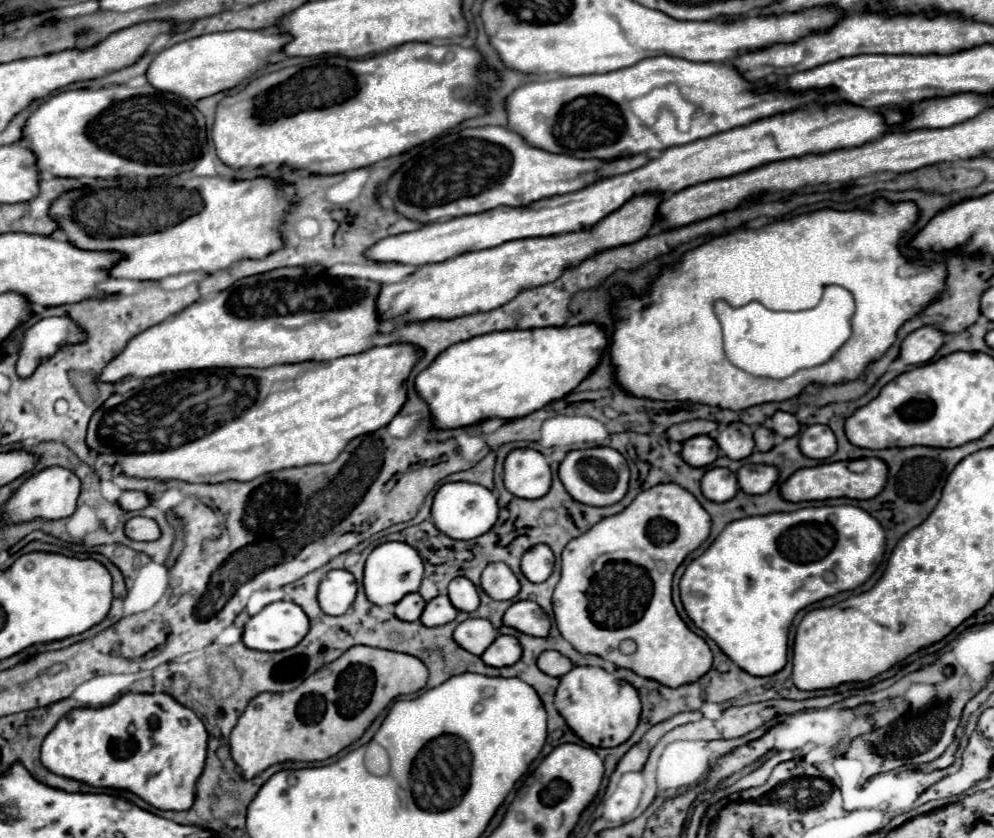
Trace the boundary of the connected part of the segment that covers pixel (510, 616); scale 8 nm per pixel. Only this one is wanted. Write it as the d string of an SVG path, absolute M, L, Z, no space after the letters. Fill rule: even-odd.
M515 602L503 614L503 624L529 636L547 636L551 622L535 602Z

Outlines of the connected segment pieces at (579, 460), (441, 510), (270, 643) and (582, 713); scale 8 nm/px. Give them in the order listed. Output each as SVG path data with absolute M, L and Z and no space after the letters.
M597 446L589 450L571 450L559 464L559 478L565 490L581 504L589 506L609 506L619 502L627 494L629 468L625 458L607 446Z
M471 482L443 484L433 498L431 520L439 532L455 540L471 540L485 534L497 520L497 498L491 490Z
M273 602L249 618L243 644L259 652L289 650L309 632L309 618L295 602Z
M575 666L561 678L555 692L555 708L569 728L593 748L615 748L623 744L635 732L641 716L639 692L629 682L591 666Z

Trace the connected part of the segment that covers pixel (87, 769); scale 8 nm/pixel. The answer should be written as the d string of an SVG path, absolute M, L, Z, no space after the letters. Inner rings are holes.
M127 692L101 708L75 708L63 716L47 734L41 748L41 762L51 772L91 786L129 790L159 810L189 810L195 798L195 784L205 768L207 730L197 714L179 704L171 694Z

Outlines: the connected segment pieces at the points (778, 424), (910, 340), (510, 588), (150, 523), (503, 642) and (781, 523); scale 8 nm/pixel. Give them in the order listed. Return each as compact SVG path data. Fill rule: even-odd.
M775 412L771 418L771 428L775 434L779 434L783 438L791 438L791 436L799 434L799 430L801 430L797 418L789 412Z
M921 326L915 332L911 332L899 348L899 358L903 364L923 364L933 358L933 354L943 344L943 332L937 332L937 328Z
M493 562L481 574L481 588L493 600L511 600L519 592L519 580L507 564Z
M137 516L137 518L131 518L125 524L125 534L131 540L145 540L145 542L149 542L149 540L157 540L161 536L161 530L159 530L155 520Z
M497 636L495 642L483 652L481 660L487 666L493 668L503 668L503 666L511 666L521 658L521 646L517 644L515 638L511 636Z
M811 506L797 512L751 516L727 524L717 540L695 558L681 582L681 602L691 622L703 630L741 670L751 676L777 674L787 662L787 632L799 610L823 598L861 586L883 560L885 532L857 506Z

